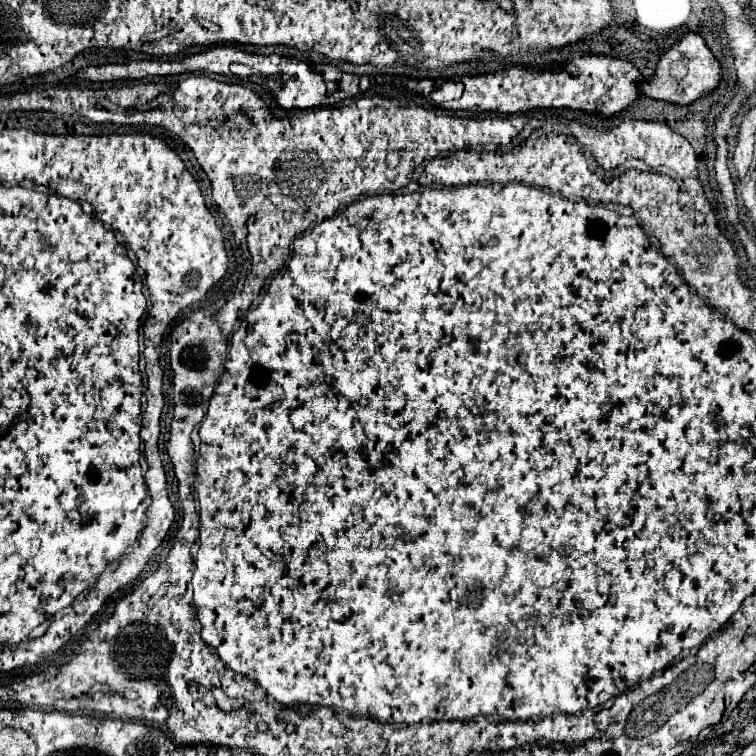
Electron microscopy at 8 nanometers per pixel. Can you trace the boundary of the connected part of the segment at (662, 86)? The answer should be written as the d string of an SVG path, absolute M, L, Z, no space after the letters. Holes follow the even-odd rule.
M686 33L680 43L676 43L672 49L668 49L662 55L662 59L660 59L660 63L656 67L656 75L650 81L646 81L644 85L640 85L640 87L644 89L644 95L650 97L650 99L664 101L664 103L672 103L672 105L690 105L696 99L712 93L720 85L720 81L722 81L720 63L714 59L714 55L706 47L704 39L700 35ZM678 61L682 61L688 67L688 73L682 79L676 79L672 75L672 65L678 63Z

